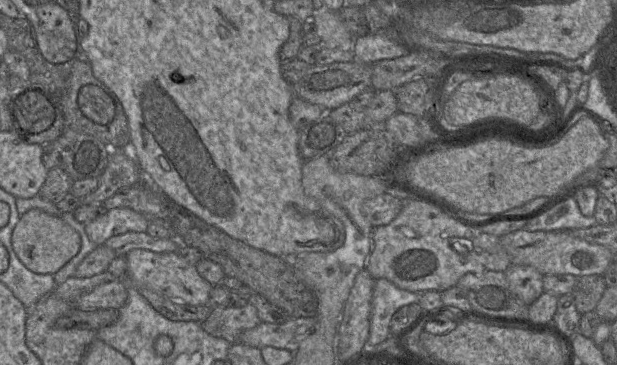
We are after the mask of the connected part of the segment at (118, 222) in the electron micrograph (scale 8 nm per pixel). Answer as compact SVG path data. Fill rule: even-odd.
M115 208L85 225L88 238L102 246L109 238L127 232L145 233L150 220L129 208Z

